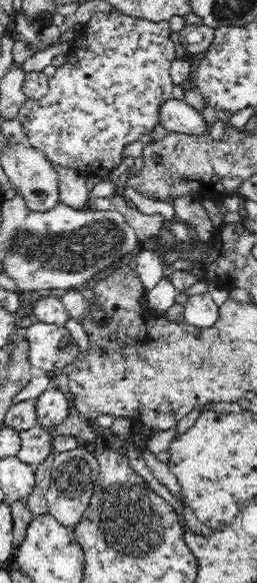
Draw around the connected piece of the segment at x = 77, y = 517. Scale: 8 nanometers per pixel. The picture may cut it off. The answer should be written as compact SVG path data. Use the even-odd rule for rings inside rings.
M83 446L66 452L54 449L50 458L53 464L51 482L50 489L47 489L45 495L49 515L60 524L74 528L81 523L90 505L92 488L96 486L96 479L99 476L99 461L94 457L93 452L87 451Z

